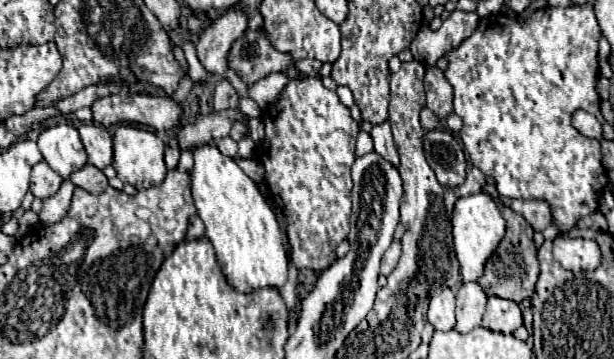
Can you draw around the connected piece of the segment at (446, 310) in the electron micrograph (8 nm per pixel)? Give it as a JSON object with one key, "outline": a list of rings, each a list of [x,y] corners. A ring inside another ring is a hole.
{"outline":[[[443,289],[429,303],[429,323],[435,329],[449,331],[455,327],[455,293],[451,289]]]}

